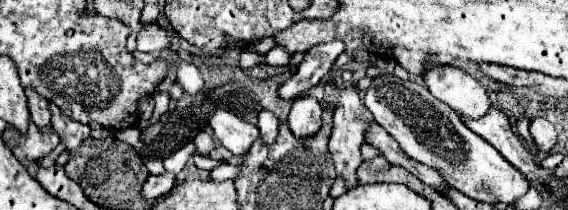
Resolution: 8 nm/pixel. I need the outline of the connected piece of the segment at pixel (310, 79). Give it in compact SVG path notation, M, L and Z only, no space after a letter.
M330 41L330 43L318 43L310 51L306 51L302 63L298 65L296 73L280 85L278 93L284 99L292 99L298 93L312 89L320 83L320 79L330 71L336 57L344 51L342 41Z

